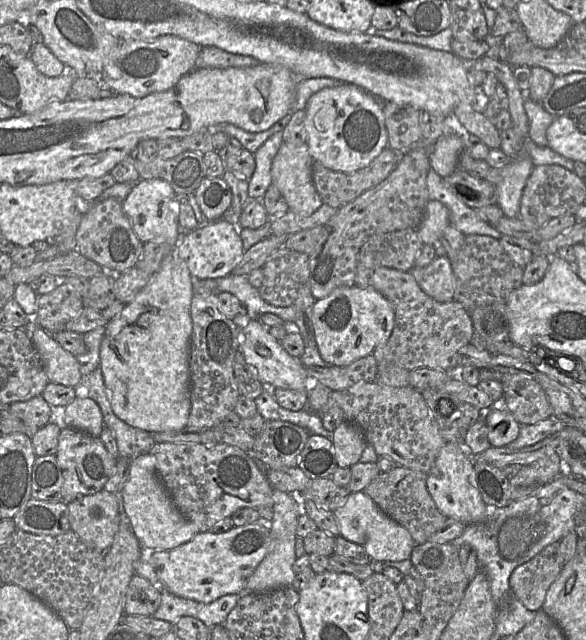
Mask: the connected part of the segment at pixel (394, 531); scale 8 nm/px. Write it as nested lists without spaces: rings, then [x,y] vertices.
[[[364,491],[350,493],[345,502],[333,512],[339,527],[340,536],[361,545],[371,560],[403,561],[410,558],[412,549],[416,544],[409,531],[382,512]]]

